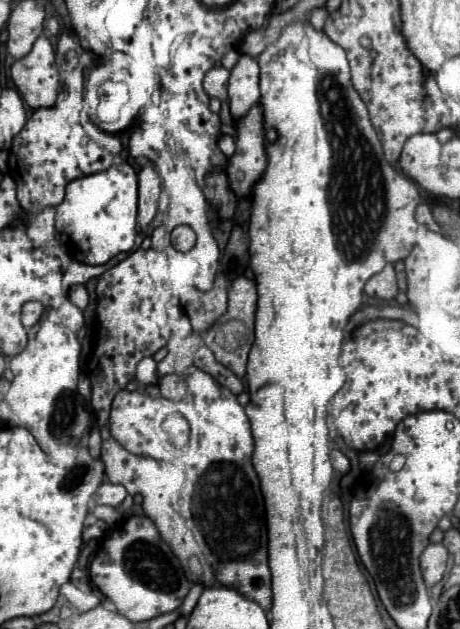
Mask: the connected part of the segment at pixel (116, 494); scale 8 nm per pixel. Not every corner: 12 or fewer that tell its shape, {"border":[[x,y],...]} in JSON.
{"border":[[107,480],[97,488],[99,504],[119,506],[127,490]]}

